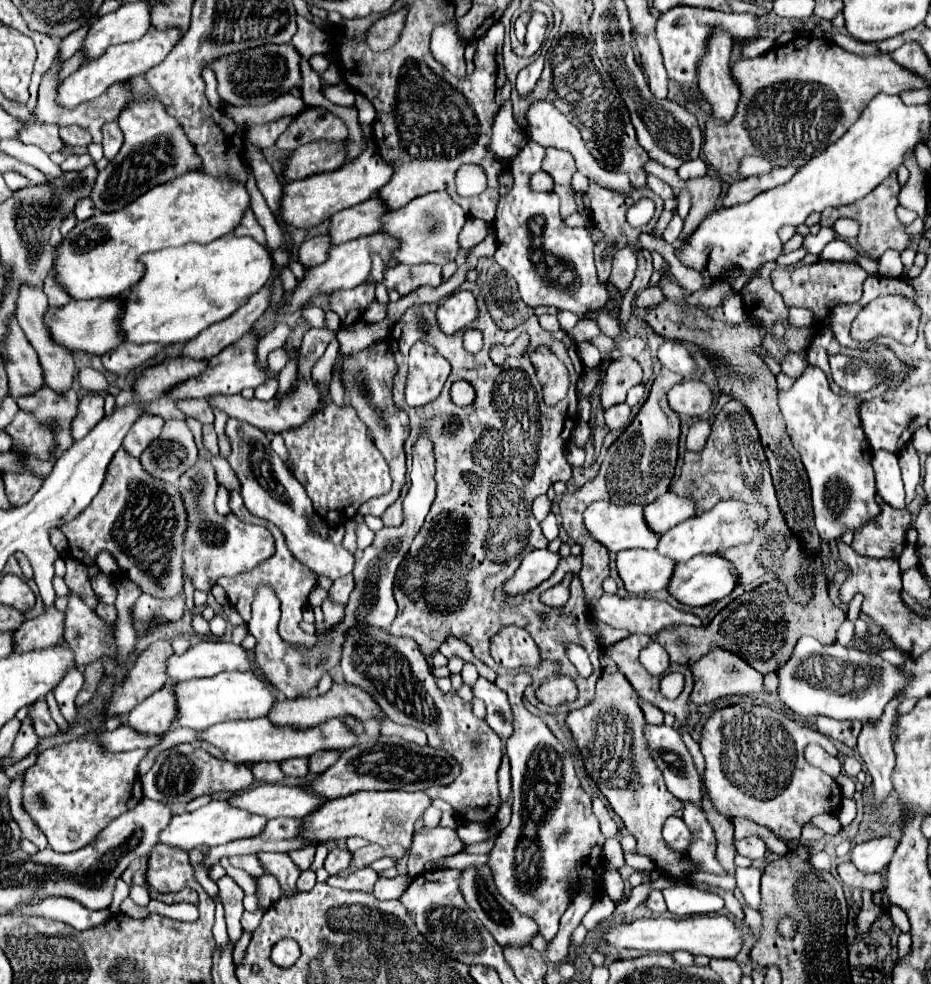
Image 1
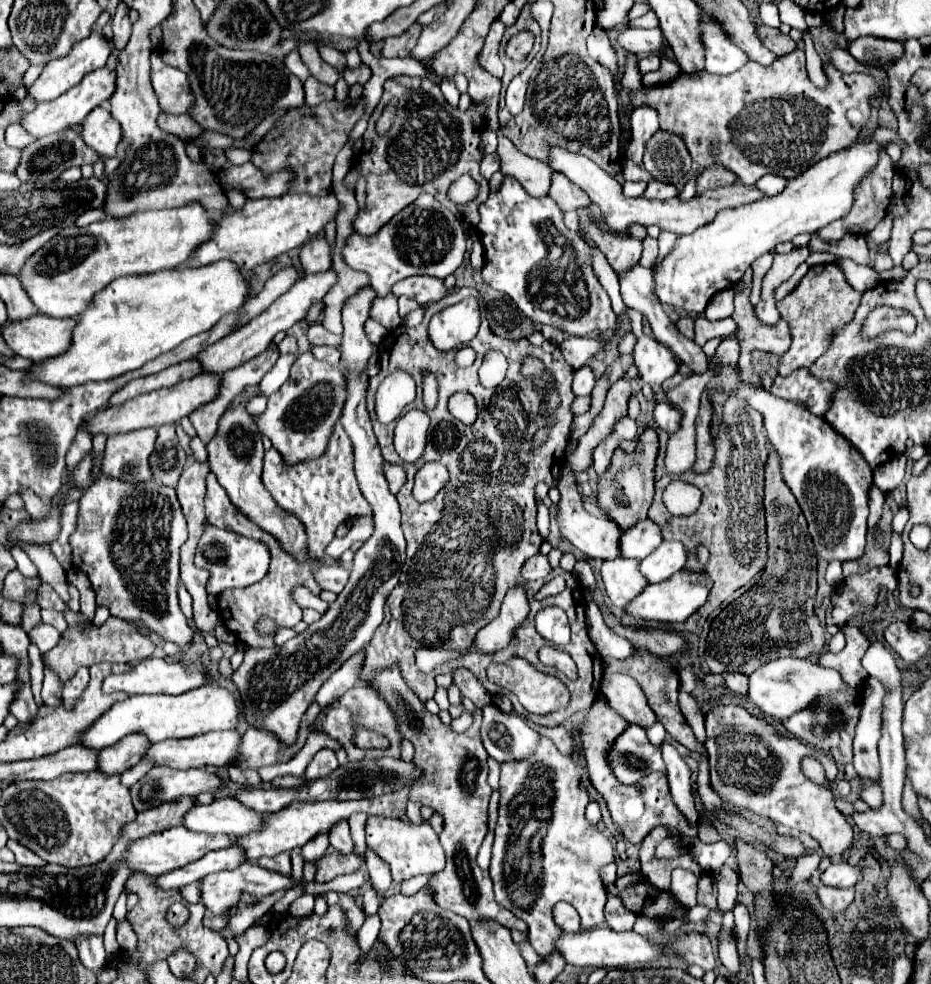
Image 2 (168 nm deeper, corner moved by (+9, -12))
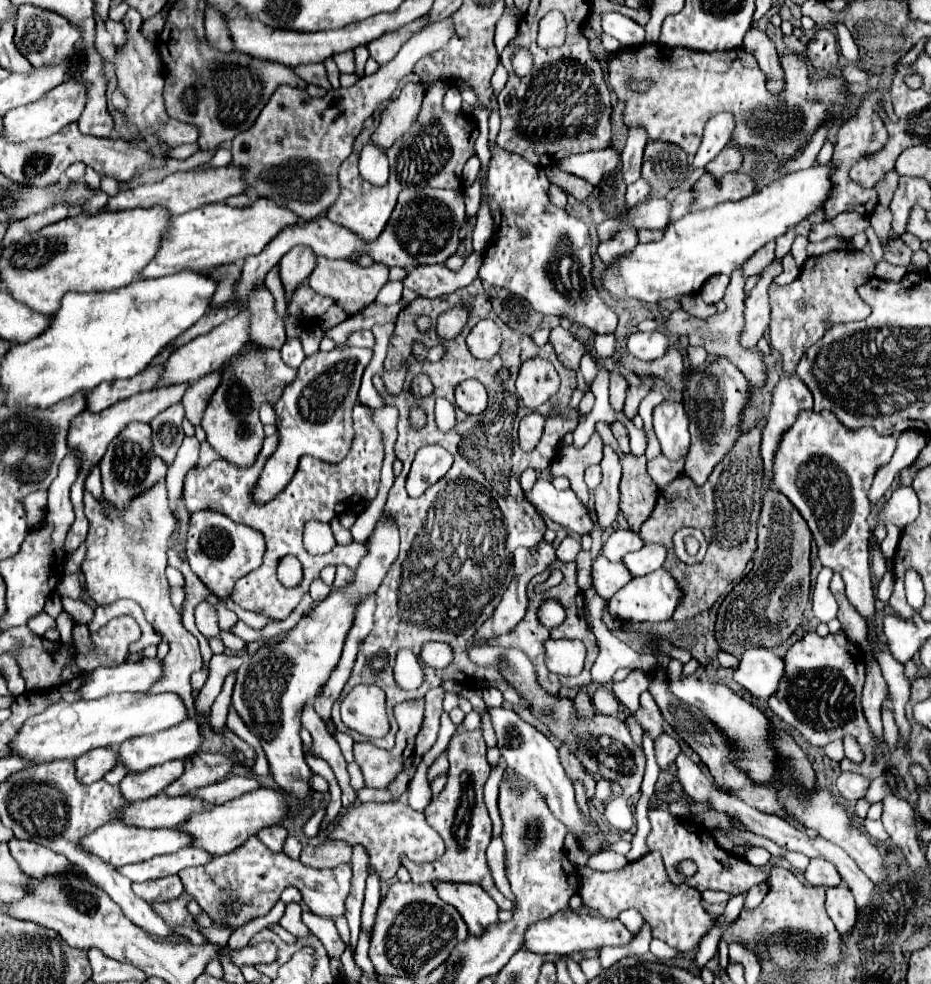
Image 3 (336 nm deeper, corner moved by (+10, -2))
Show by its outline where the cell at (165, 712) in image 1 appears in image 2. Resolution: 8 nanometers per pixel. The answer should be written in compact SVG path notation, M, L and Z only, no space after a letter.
M140 734L126 736L112 748L104 748L104 752L98 754L98 772L104 772L106 776L122 774L124 770L128 770L140 762L140 758L148 750L148 746L150 746L150 742Z

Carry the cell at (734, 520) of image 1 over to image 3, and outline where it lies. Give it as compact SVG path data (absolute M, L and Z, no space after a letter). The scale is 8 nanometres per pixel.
M645 544L641 550L629 552L623 564L631 570L631 576L645 576L663 568L667 558L667 548L663 544Z

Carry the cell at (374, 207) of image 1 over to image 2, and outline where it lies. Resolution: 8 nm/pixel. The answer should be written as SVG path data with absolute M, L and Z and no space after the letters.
M324 238L306 242L300 250L300 264L302 272L326 272L328 268L332 268L330 244Z

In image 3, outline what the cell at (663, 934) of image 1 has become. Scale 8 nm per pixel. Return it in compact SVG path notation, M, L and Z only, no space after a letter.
M557 912L551 918L545 918L543 922L529 926L525 948L535 954L553 952L553 954L573 956L587 950L601 950L603 946L627 946L633 938L635 934L629 932L619 920L597 918L591 914L581 914L581 912Z

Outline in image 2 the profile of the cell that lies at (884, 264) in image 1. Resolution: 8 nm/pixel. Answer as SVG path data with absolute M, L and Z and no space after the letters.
M878 252L876 258L874 258L874 270L876 272L884 272L884 270L890 270L894 264L892 264L892 258L888 252Z

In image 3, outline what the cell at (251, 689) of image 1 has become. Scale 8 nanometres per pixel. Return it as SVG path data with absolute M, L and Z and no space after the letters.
M175 692L163 694L107 694L99 700L79 700L79 702L59 702L49 706L45 712L29 718L19 734L15 736L11 748L13 754L25 756L31 764L51 762L55 758L79 758L81 754L99 746L119 746L127 738L155 734L167 730L189 718L187 706Z

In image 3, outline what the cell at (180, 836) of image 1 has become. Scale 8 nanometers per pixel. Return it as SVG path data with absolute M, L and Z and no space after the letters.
M109 822L105 826L101 826L99 830L95 830L93 834L89 834L87 838L83 838L81 846L91 852L97 854L99 858L103 858L105 862L113 864L113 866L125 866L125 864L135 864L135 862L143 862L147 858L153 856L161 856L161 854L173 854L177 850L189 848L193 846L193 836L187 834L185 830L169 830L169 828L137 828L137 826L127 826L121 822Z

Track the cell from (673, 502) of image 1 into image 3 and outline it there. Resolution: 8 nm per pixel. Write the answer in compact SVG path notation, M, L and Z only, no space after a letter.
M617 528L605 542L605 546L601 548L601 554L607 556L611 562L623 560L623 556L627 552L639 550L645 544L645 540L641 538L639 532L633 532L629 528Z

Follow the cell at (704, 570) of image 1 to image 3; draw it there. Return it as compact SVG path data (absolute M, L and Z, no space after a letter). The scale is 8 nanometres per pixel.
M657 570L641 578L633 578L627 586L623 586L615 598L609 600L609 612L621 620L631 622L645 622L645 620L671 620L671 614L683 600L683 590L679 588L677 580L667 570Z

